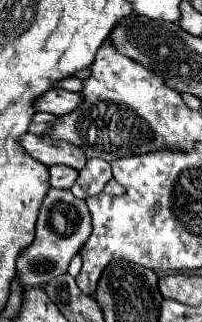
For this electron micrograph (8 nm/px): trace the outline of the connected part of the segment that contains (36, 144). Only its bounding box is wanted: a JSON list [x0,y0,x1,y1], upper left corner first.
[20,132,86,170]

